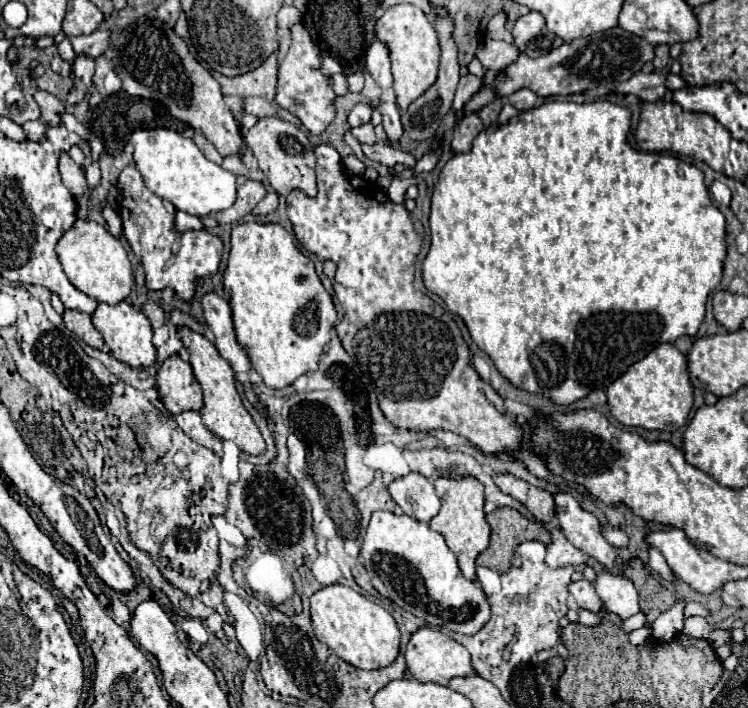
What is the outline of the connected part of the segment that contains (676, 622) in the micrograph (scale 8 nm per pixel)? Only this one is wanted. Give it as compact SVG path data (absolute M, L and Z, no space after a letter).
M676 600L674 608L662 612L652 624L652 638L656 642L670 642L674 640L684 624L684 602Z

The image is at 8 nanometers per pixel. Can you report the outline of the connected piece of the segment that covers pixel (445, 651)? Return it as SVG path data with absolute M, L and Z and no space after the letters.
M428 626L418 628L406 648L406 668L412 674L412 678L420 680L420 682L436 682L446 686L450 682L450 678L454 676L468 676L474 672L472 664L470 664L470 652L458 644L454 638L450 638L448 634L440 632L440 630L432 630Z

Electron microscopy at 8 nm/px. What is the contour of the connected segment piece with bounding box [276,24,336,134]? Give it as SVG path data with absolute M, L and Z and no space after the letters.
M296 24L296 26L292 28L292 46L290 46L290 50L288 50L282 66L280 66L276 90L278 90L278 92L276 92L276 102L278 102L282 108L286 108L286 110L290 110L292 114L296 114L296 116L300 118L300 122L302 122L312 134L322 134L322 130L334 120L334 106L332 106L332 102L336 100L336 94L334 94L334 90L330 88L328 78L320 72L320 50L318 50L316 44L310 40L310 36L308 36L308 32L306 32L306 28L304 28L302 24Z

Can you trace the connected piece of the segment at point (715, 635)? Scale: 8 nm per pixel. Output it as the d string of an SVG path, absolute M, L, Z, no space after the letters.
M714 629L710 632L708 641L714 649L732 642L731 632L722 629Z

